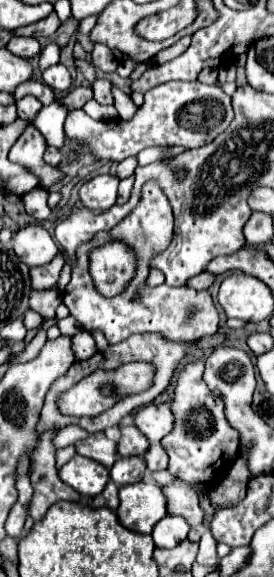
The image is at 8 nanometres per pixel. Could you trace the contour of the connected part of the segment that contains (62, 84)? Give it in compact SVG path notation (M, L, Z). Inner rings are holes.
M56 64L56 66L50 66L44 74L44 82L52 88L52 90L68 90L72 86L72 78L70 78L70 72L66 70L66 66L62 64Z

